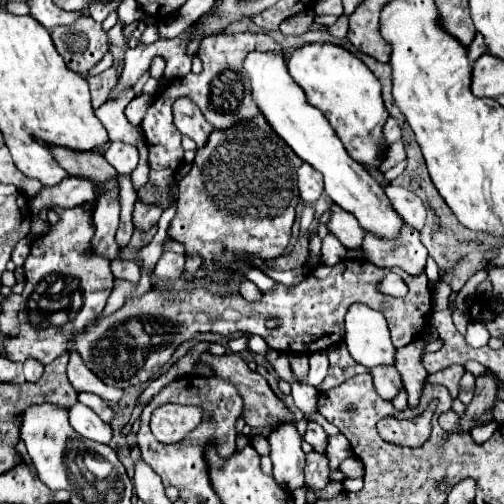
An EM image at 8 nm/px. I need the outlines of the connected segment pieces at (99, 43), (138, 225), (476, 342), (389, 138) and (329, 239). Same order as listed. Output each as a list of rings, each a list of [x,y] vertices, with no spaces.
[[[82,16],[70,26],[56,26],[50,36],[64,64],[80,76],[86,76],[110,46],[102,24],[94,22],[90,16]]]
[[[140,200],[134,206],[134,228],[136,230],[150,230],[158,224],[160,208],[148,208],[148,204],[140,204]]]
[[[469,322],[465,340],[472,348],[476,349],[478,346],[482,348],[482,344],[488,344],[490,334],[488,334],[488,330],[486,330],[486,326],[482,322]]]
[[[388,118],[388,122],[384,124],[384,138],[386,138],[386,146],[390,146],[394,140],[398,140],[402,136],[400,132],[400,124],[392,118]]]
[[[326,236],[322,240],[322,262],[324,264],[334,266],[336,262],[342,262],[344,256],[346,256],[346,250],[334,236]]]

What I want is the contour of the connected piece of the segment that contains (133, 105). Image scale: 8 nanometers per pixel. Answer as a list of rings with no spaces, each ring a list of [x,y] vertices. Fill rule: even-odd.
[[[146,94],[146,96],[138,96],[138,98],[134,98],[134,100],[126,106],[126,110],[124,110],[126,120],[128,120],[130,124],[138,126],[138,124],[142,122],[142,118],[144,118],[144,112],[146,112],[150,100],[152,100],[152,98],[150,98],[148,94]]]

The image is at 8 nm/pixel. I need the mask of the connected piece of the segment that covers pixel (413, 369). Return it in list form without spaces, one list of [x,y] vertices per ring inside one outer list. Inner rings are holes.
[[[414,340],[408,346],[396,350],[398,352],[396,354],[396,370],[402,374],[410,408],[418,406],[418,400],[422,396],[422,388],[424,388],[424,380],[428,376],[428,372],[420,364],[424,344],[426,344],[424,340]]]

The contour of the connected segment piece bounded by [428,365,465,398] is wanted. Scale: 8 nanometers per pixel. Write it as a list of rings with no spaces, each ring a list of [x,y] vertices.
[[[454,365],[452,368],[446,368],[444,372],[430,374],[430,376],[428,376],[428,382],[438,382],[438,384],[446,386],[446,388],[448,388],[448,392],[450,392],[450,396],[452,396],[452,398],[457,398],[460,389],[460,379],[464,373],[464,367]]]

